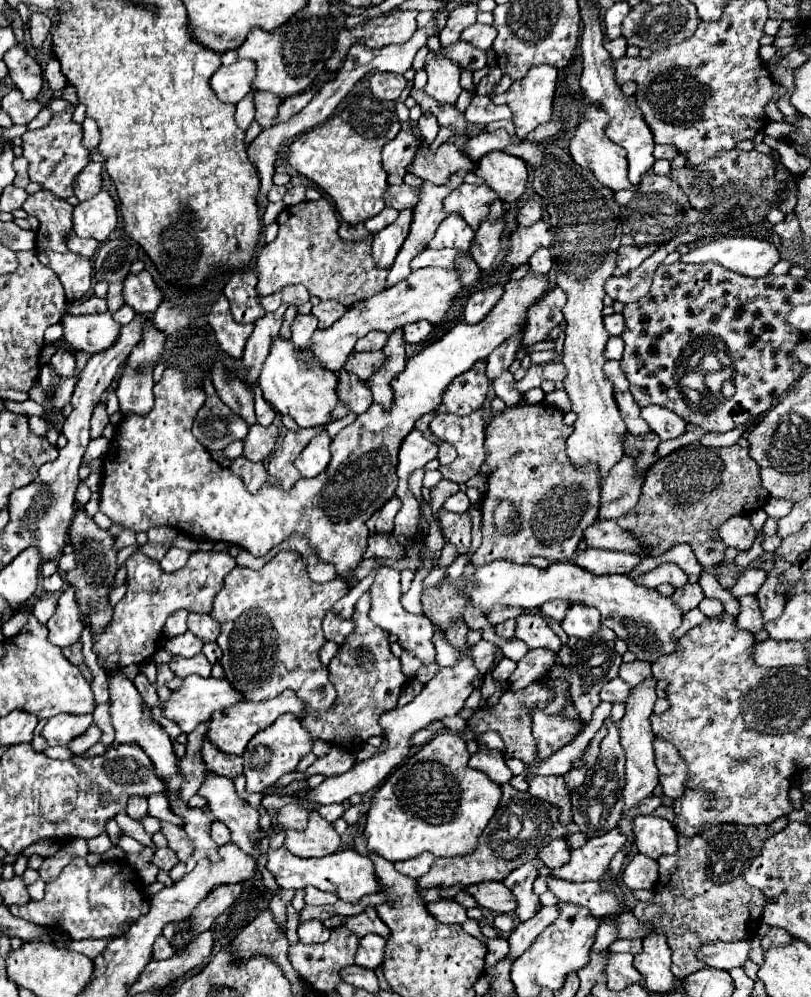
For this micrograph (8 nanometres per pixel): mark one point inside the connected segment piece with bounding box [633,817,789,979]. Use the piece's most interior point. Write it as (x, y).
(701, 887)

